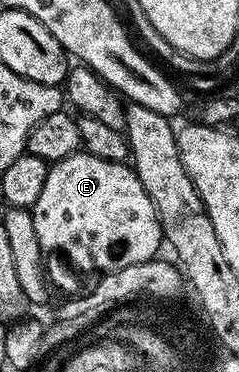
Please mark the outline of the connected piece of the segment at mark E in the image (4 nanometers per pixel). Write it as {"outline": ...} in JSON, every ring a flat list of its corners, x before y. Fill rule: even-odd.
{"outline":[[77,153,53,163,48,169,46,185,42,185,42,193,30,210,34,217,34,230,38,232,38,245,42,245,44,252,60,250,71,262,92,269,97,267,100,273,126,269,126,265,155,259,160,243,162,247,160,218,154,209,154,201,150,201,150,193,142,189,142,181,138,181,127,162,102,161,102,157]]}

